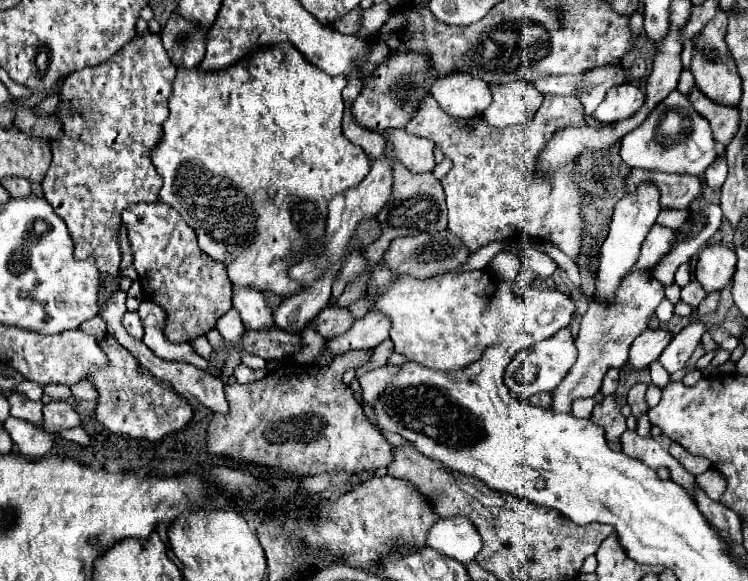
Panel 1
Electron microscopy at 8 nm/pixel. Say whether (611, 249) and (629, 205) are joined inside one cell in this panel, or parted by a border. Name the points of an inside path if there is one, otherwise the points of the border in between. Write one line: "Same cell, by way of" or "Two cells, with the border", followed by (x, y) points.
Same cell, by way of (625, 228)

